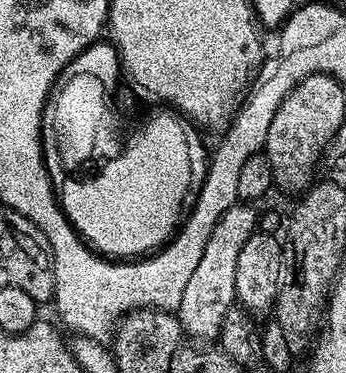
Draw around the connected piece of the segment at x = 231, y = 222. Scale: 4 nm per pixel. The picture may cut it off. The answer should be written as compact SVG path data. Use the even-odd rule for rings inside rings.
M234 205L219 217L215 229L211 229L211 237L207 237L207 246L203 249L198 267L193 270L187 286L183 288L183 297L175 308L175 314L190 340L216 340L221 334L223 317L227 317L229 308L234 306L237 298L235 265L239 265L239 249L247 245L247 241L259 227L258 212L253 212L249 207L252 206Z

